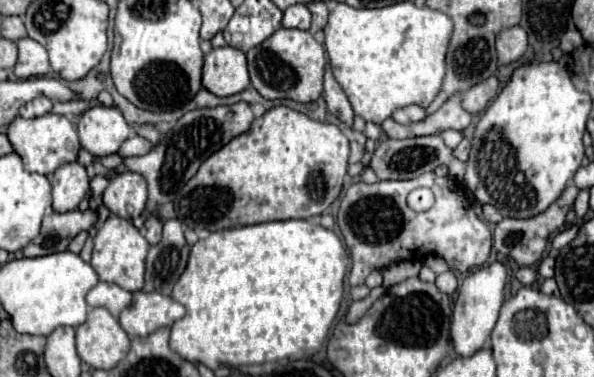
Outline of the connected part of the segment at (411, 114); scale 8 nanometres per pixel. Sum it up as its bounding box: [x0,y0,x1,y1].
[392,105,426,125]

